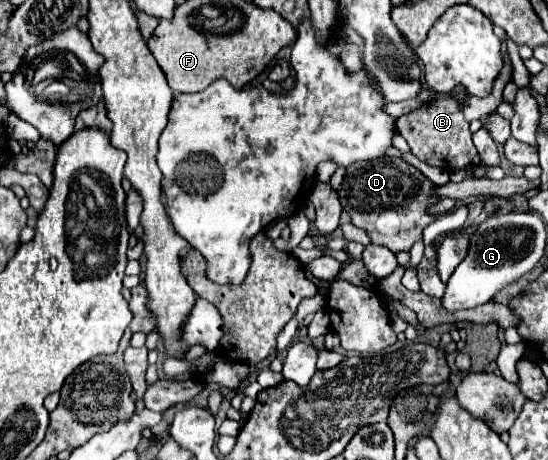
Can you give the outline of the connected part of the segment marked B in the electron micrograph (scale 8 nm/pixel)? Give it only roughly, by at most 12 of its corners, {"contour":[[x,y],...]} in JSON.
{"contour":[[431,99],[397,119],[411,153],[445,171],[479,153],[455,99]]}

